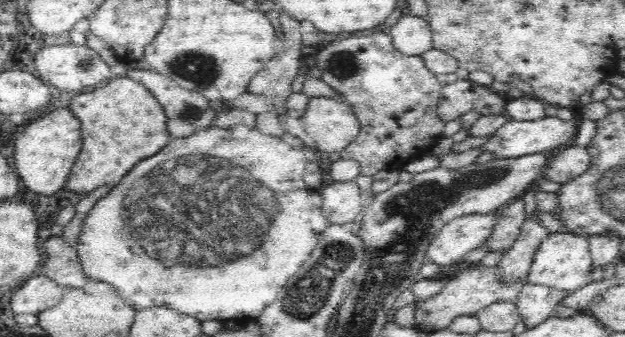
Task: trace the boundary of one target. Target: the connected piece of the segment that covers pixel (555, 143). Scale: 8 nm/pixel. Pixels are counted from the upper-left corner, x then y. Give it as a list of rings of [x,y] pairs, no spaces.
[[[545,116],[543,119],[517,121],[511,120],[503,124],[493,135],[490,135],[487,143],[481,148],[487,153],[493,153],[497,158],[515,158],[534,153],[548,152],[552,149],[570,145],[576,134],[577,123],[575,120],[564,121],[558,116]]]

